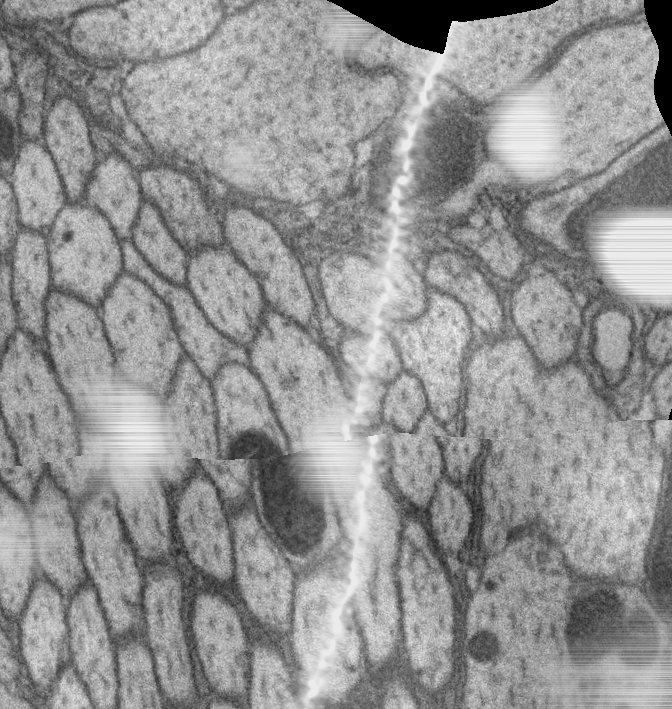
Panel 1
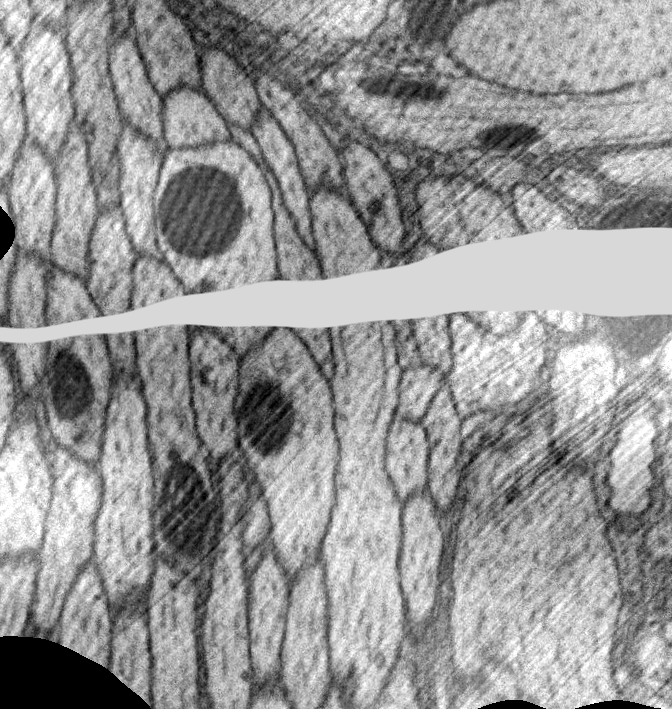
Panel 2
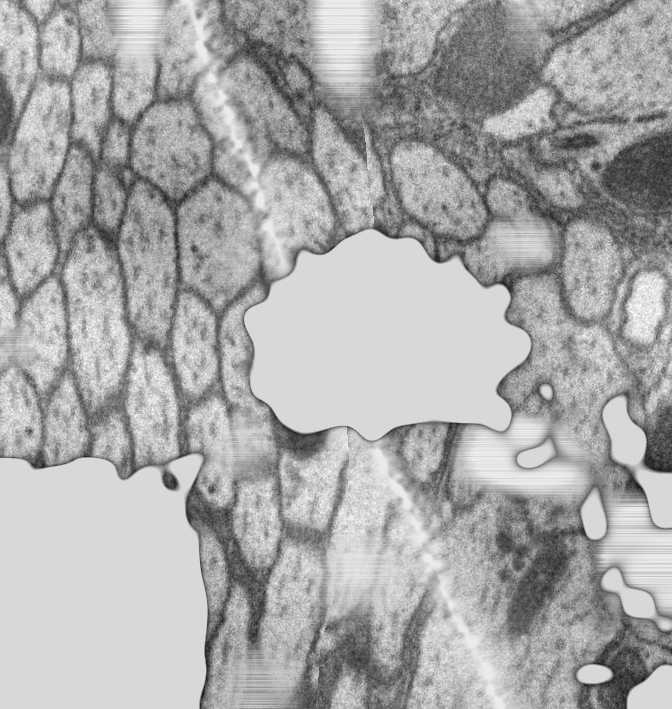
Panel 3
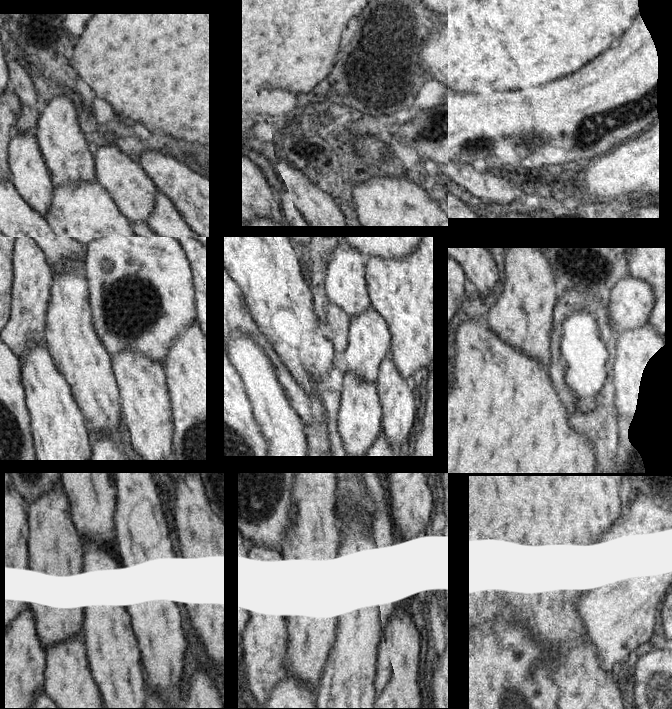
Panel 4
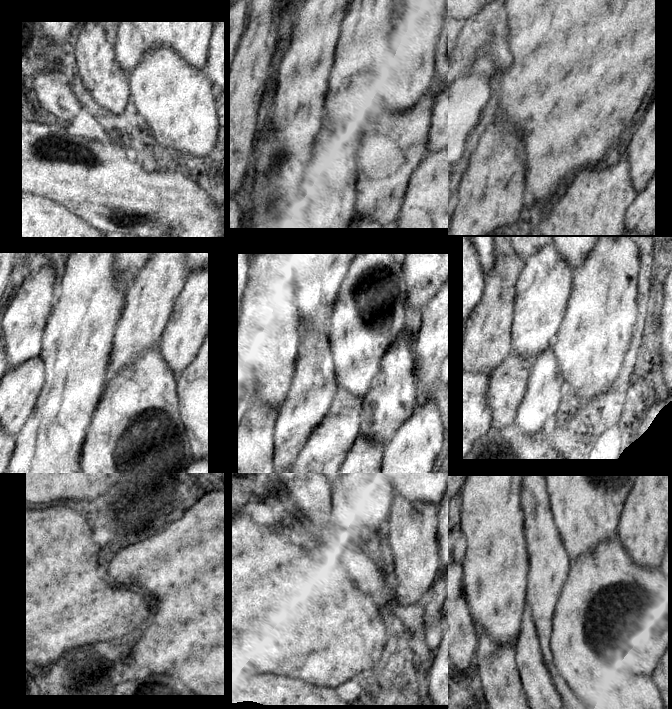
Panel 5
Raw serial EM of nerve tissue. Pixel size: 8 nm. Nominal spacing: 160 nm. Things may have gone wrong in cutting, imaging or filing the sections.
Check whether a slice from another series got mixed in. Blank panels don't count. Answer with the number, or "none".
none

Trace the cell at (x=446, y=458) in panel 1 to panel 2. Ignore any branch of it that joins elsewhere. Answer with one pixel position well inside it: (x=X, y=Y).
(x=441, y=423)

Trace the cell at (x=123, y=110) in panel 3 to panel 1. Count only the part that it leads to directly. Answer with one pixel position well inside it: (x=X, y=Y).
(x=38, y=192)

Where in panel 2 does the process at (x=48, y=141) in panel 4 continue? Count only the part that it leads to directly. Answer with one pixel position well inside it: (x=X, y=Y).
(x=170, y=57)

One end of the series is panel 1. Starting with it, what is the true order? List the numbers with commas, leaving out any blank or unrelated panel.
1, 3, 4, 5, 2

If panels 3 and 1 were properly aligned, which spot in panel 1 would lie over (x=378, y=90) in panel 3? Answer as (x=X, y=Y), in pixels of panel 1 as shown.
(x=299, y=232)

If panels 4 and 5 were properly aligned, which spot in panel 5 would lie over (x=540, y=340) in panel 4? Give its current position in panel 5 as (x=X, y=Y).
(x=474, y=194)

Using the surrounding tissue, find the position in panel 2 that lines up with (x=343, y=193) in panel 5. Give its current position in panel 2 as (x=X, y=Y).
(x=109, y=442)

